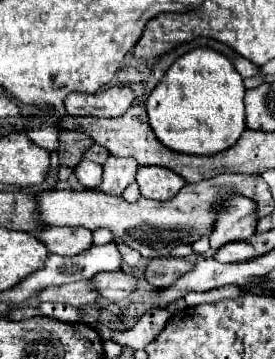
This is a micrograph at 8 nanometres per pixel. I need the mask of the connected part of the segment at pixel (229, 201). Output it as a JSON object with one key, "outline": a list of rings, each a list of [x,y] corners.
{"outline":[[[229,194],[217,204],[217,218],[209,236],[211,248],[217,250],[227,242],[247,240],[257,228],[257,204],[243,194]]]}

